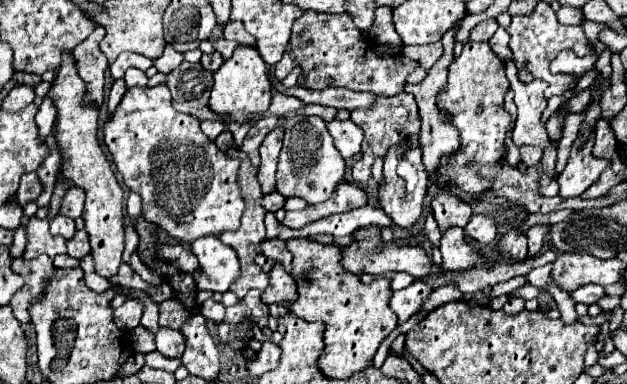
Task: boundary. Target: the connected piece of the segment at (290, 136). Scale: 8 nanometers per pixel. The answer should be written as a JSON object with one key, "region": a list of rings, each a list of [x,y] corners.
{"region":[[[294,116],[290,120],[284,120],[284,126],[286,132],[276,172],[276,190],[288,198],[304,198],[308,204],[320,204],[328,200],[336,190],[336,184],[344,180],[346,160],[334,146],[326,122],[318,116]]]}

